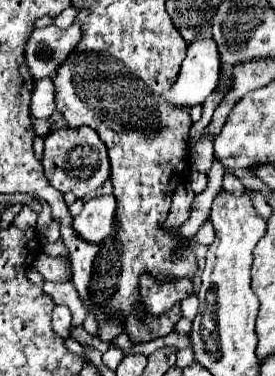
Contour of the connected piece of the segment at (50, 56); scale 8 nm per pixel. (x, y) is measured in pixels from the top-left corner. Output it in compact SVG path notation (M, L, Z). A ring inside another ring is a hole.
M71 24L69 28L61 30L57 26L47 26L33 30L25 56L27 56L27 66L33 78L53 78L57 68L67 60L71 50L79 44L81 34L81 24Z

